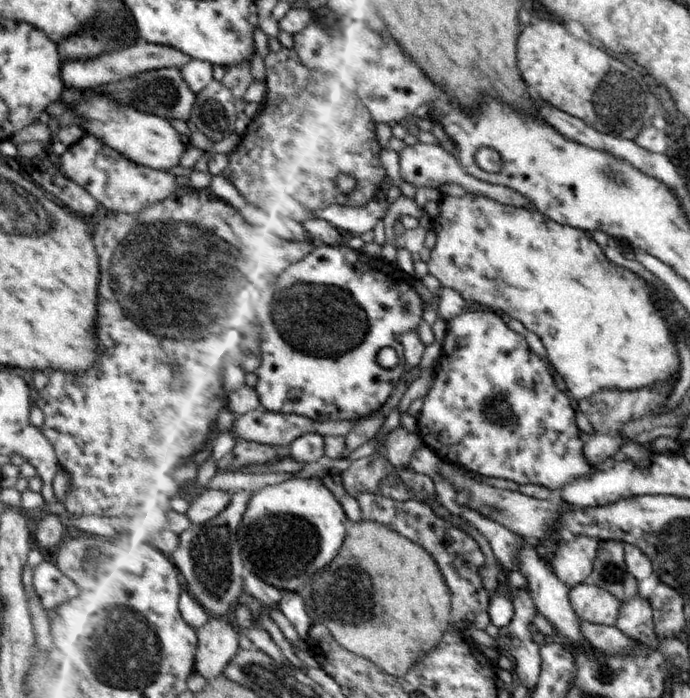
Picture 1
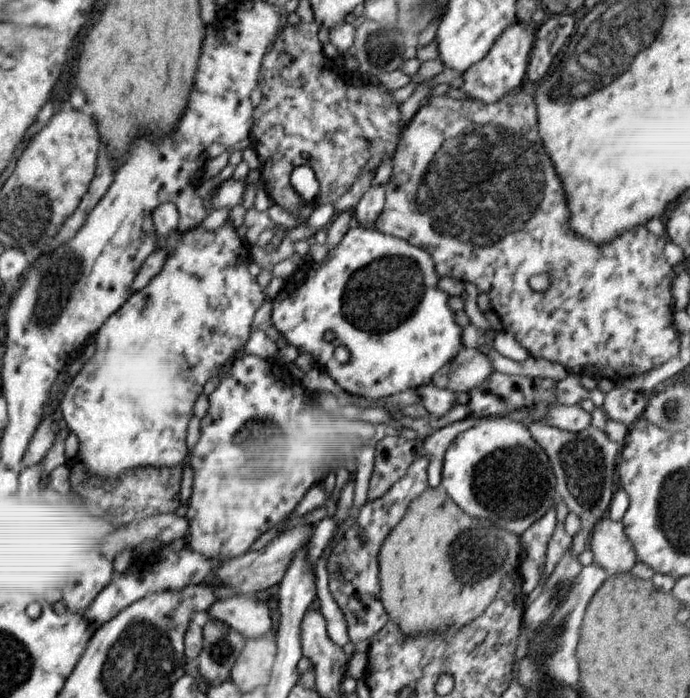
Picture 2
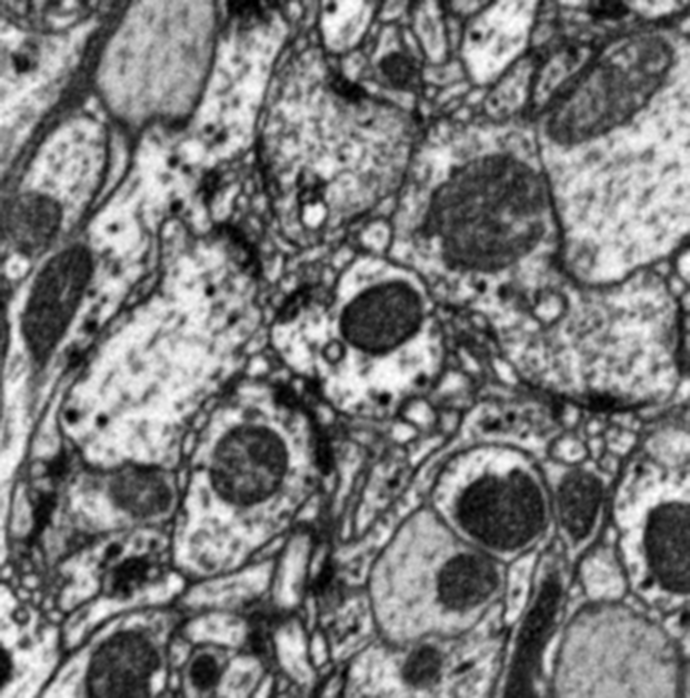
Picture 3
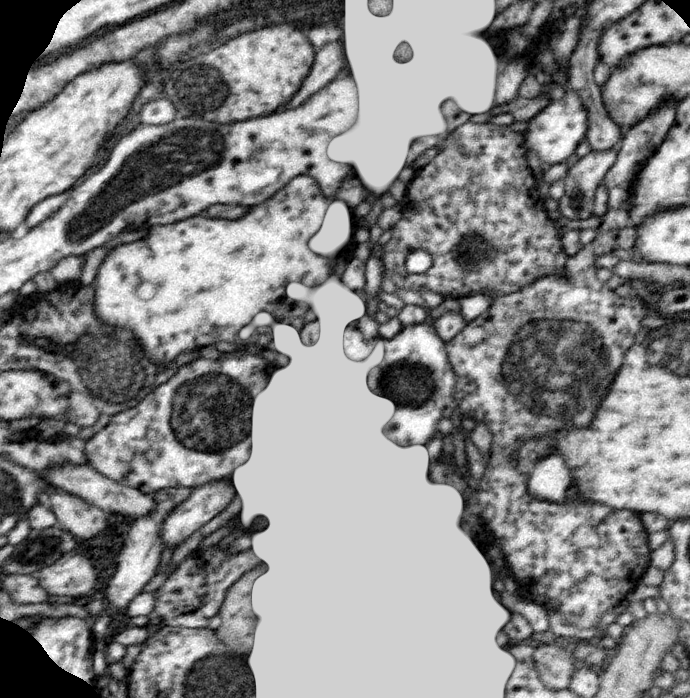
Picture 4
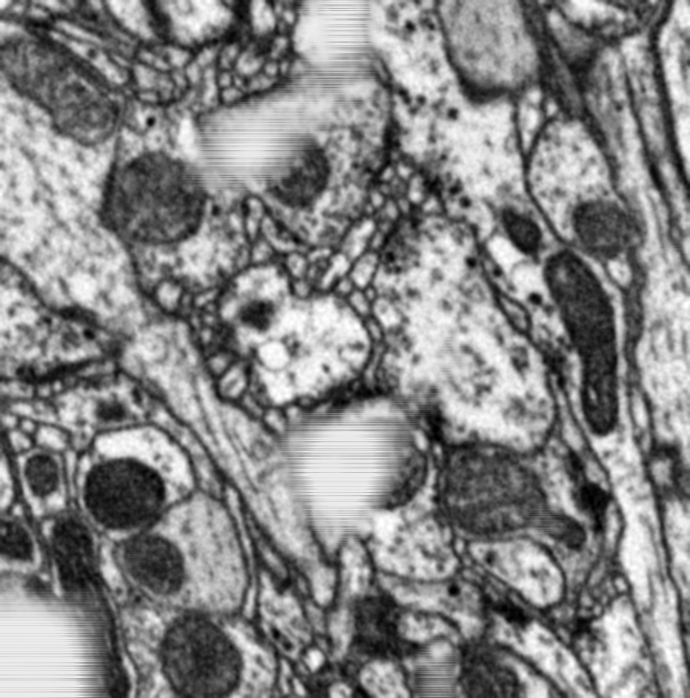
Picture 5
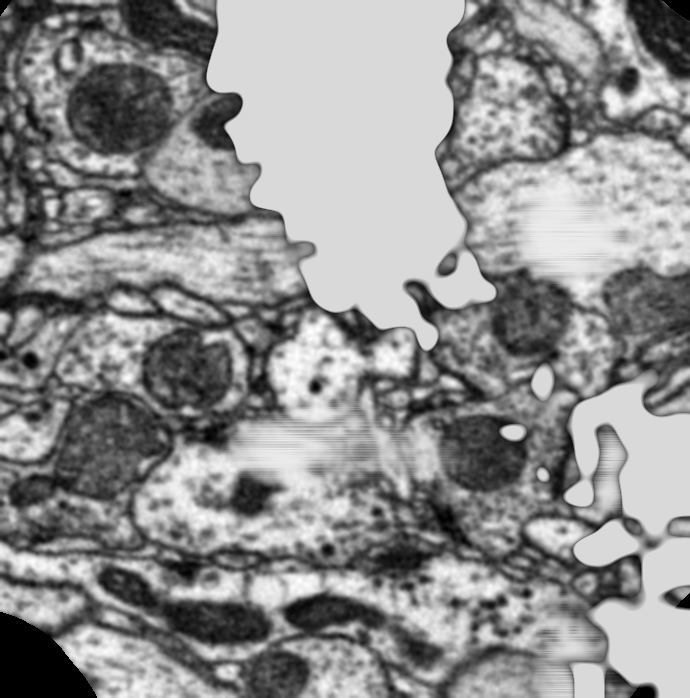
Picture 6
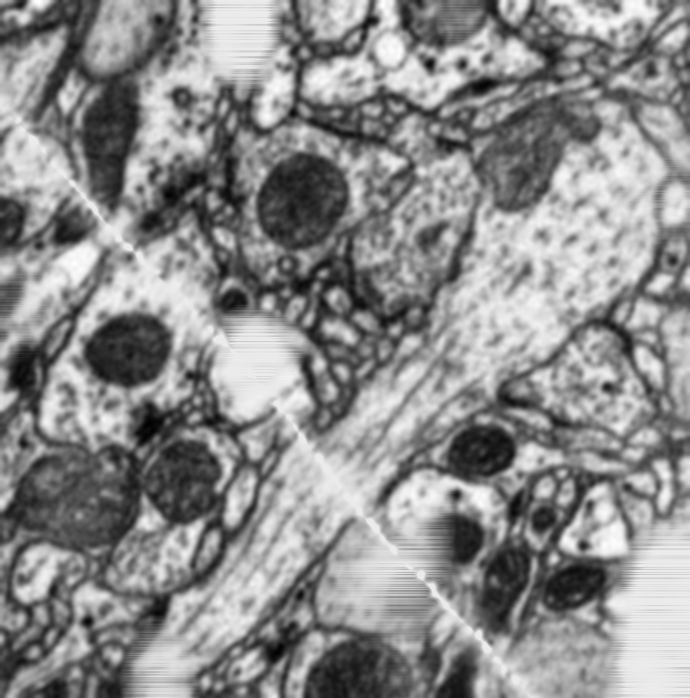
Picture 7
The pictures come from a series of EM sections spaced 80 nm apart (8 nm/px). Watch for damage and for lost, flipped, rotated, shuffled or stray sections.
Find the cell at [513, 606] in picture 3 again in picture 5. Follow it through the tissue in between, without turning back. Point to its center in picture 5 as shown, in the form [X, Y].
[110, 571]

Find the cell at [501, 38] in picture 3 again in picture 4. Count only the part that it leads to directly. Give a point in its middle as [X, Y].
[684, 236]

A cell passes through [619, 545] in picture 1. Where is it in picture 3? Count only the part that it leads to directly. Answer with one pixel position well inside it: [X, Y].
[198, 672]

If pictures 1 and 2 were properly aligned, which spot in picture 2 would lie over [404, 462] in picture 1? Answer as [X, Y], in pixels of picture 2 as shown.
[368, 457]

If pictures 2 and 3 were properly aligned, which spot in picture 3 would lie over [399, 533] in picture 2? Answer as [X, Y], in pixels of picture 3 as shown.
[391, 555]

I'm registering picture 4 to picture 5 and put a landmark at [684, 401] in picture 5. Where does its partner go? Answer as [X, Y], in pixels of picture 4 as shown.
[24, 165]

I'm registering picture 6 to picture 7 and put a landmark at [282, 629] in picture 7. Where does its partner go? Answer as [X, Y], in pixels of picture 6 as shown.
[121, 208]

